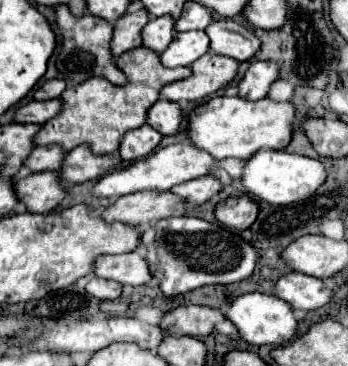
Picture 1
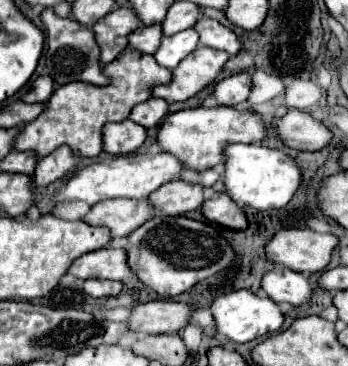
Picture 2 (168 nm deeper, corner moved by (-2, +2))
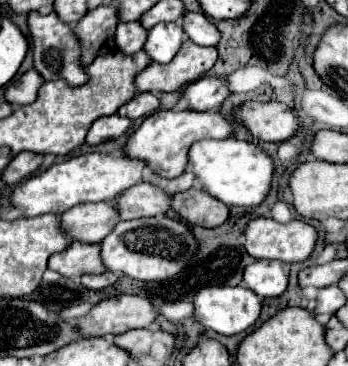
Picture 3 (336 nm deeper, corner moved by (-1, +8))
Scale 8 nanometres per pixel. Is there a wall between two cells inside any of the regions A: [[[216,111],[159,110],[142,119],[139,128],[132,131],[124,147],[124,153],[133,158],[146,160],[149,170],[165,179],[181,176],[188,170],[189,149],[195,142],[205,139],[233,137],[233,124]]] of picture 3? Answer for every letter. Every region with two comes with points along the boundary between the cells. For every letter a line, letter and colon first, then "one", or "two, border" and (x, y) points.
A: one

